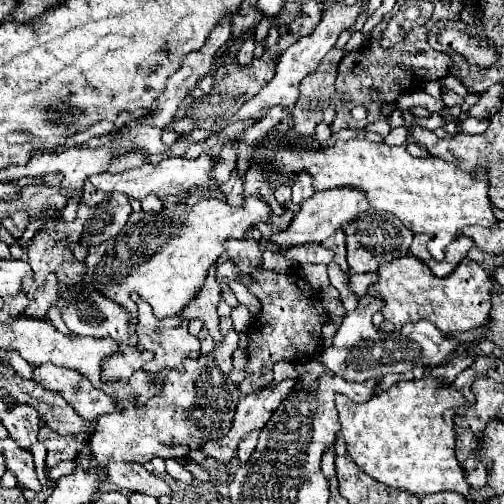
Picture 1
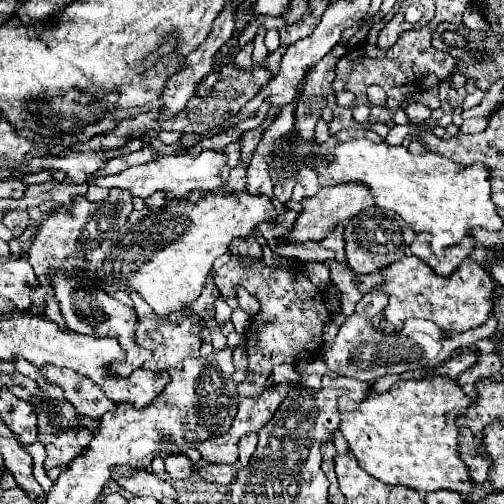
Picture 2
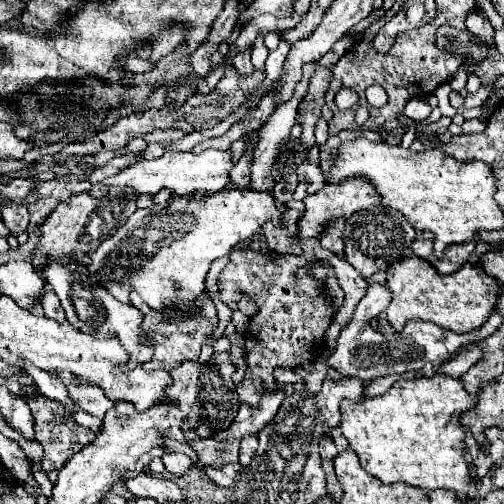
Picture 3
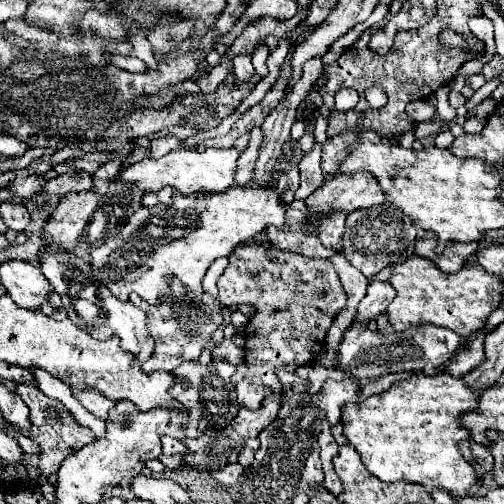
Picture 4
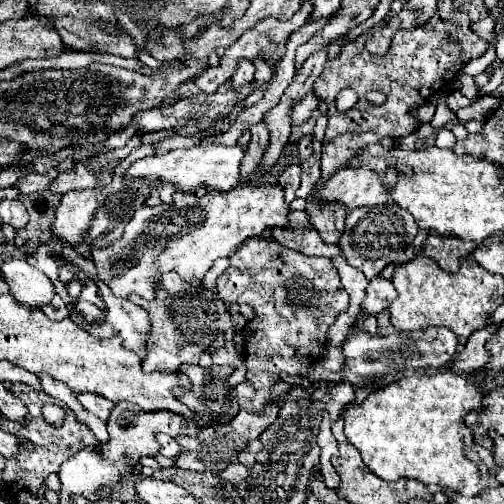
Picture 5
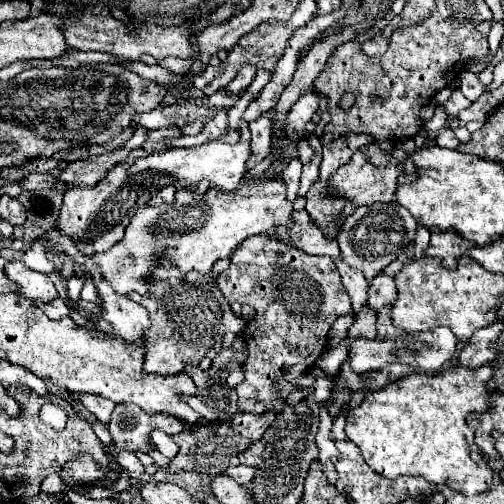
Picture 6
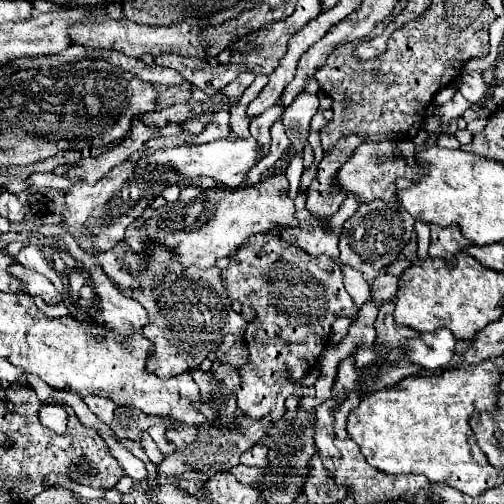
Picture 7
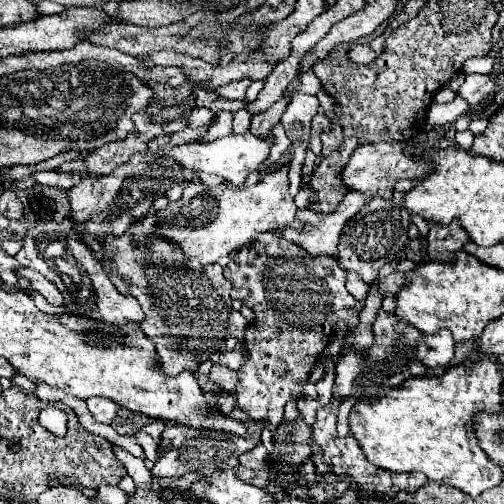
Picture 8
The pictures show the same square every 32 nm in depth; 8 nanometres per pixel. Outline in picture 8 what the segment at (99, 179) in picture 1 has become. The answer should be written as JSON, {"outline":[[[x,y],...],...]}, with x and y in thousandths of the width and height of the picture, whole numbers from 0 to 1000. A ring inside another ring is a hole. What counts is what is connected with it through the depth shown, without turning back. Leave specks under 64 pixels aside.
{"outline":[[[496,258],[484,266],[456,266],[448,274],[433,274],[425,282],[377,282],[377,286],[357,286],[357,290],[325,290],[321,306],[341,310],[353,317],[357,329],[373,337],[401,337],[413,345],[433,345],[444,361],[476,369],[488,361],[496,341],[512,341],[512,333],[524,325],[524,317],[536,310],[536,294],[544,290],[544,270],[532,266],[528,274],[512,274]]]}

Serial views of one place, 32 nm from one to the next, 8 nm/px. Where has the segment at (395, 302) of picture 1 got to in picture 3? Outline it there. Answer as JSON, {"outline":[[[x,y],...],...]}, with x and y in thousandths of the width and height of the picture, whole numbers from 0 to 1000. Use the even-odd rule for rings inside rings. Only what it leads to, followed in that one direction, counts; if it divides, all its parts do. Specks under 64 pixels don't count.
{"outline":[[[806,508],[774,528],[770,567],[782,587],[766,615],[766,631],[786,659],[794,659],[813,635],[841,635],[905,663],[929,663],[968,635],[992,587],[988,556],[968,548],[944,516],[921,520],[921,528],[901,544],[869,544],[849,516]]]}

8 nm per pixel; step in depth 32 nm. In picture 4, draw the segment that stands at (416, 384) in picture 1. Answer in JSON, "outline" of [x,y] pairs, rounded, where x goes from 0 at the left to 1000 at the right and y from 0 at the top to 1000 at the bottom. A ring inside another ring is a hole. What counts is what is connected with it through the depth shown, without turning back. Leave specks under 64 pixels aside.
{"outline":[[[837,738],[817,742],[786,762],[778,762],[766,778],[742,782],[722,798],[690,798],[679,806],[679,841],[683,865],[690,881],[698,881],[730,929],[734,940],[754,948],[758,956],[825,956],[853,968],[877,968],[905,984],[940,984],[960,960],[956,925],[940,913],[933,893],[933,857],[913,841],[913,825],[921,817],[948,810],[948,786],[925,762],[921,750],[901,750],[889,738],[869,738],[861,746],[845,746]]]}

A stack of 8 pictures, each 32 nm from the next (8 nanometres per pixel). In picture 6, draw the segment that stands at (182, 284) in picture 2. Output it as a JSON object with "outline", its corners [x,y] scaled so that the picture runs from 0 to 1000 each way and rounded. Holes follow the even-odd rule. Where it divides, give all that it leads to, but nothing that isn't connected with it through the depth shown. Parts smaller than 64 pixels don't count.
{"outline":[[[556,353],[484,361],[464,381],[421,373],[393,385],[357,373],[341,405],[321,405],[313,413],[286,409],[250,448],[246,472],[214,500],[187,504],[187,520],[234,583],[290,579],[286,552],[302,544],[310,508],[321,512],[325,528],[349,520],[361,544],[381,532],[409,544],[433,512],[452,512],[492,468],[536,460],[544,448],[571,448],[579,440],[579,421],[579,401],[567,397],[567,361]],[[254,508],[262,508],[266,520],[250,520]]]}

